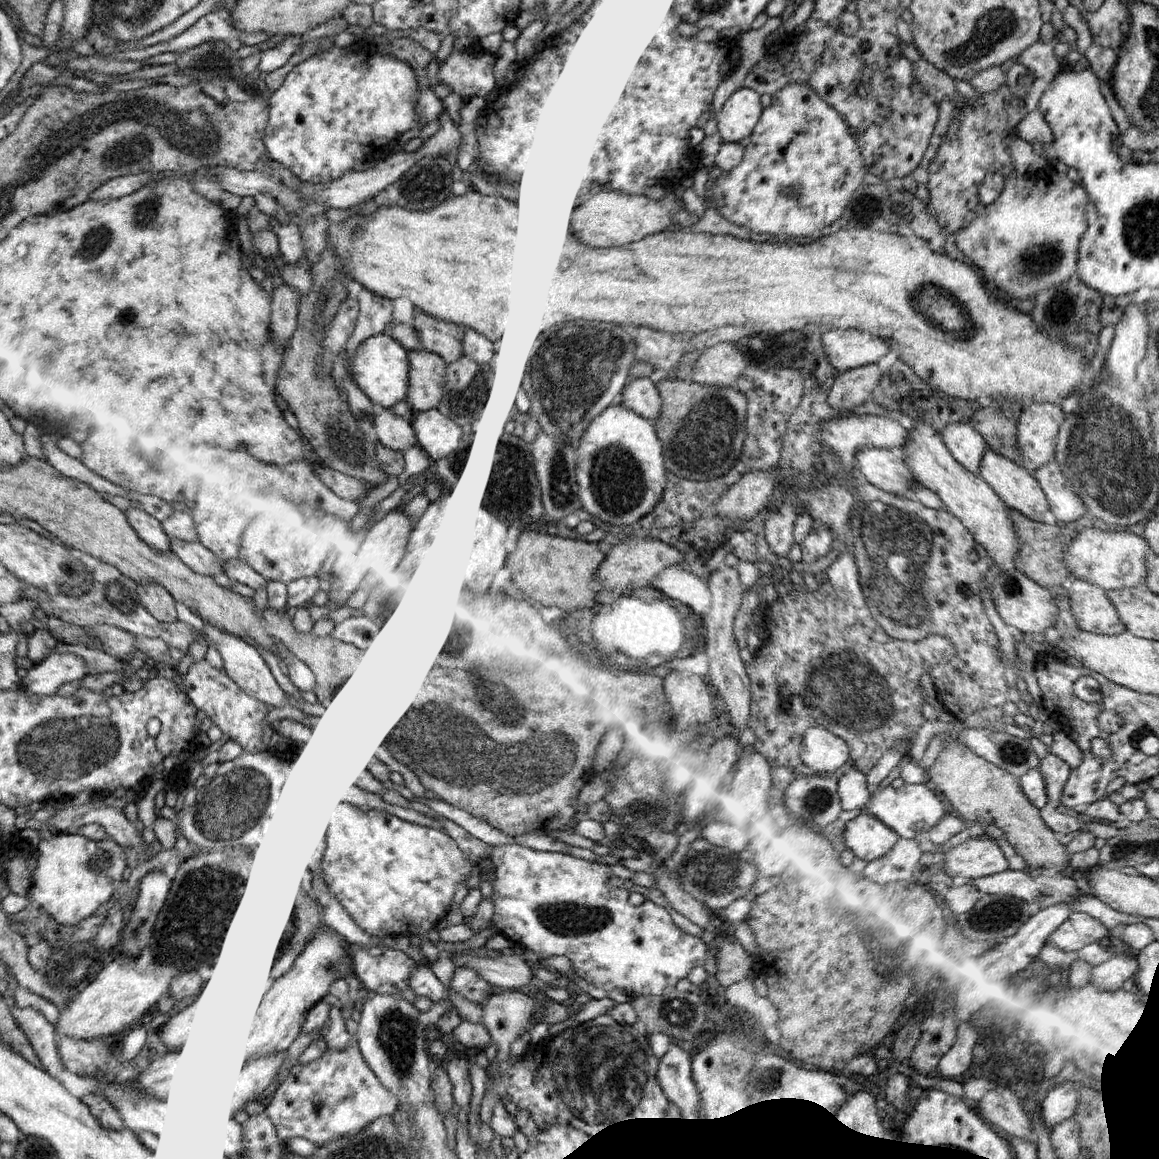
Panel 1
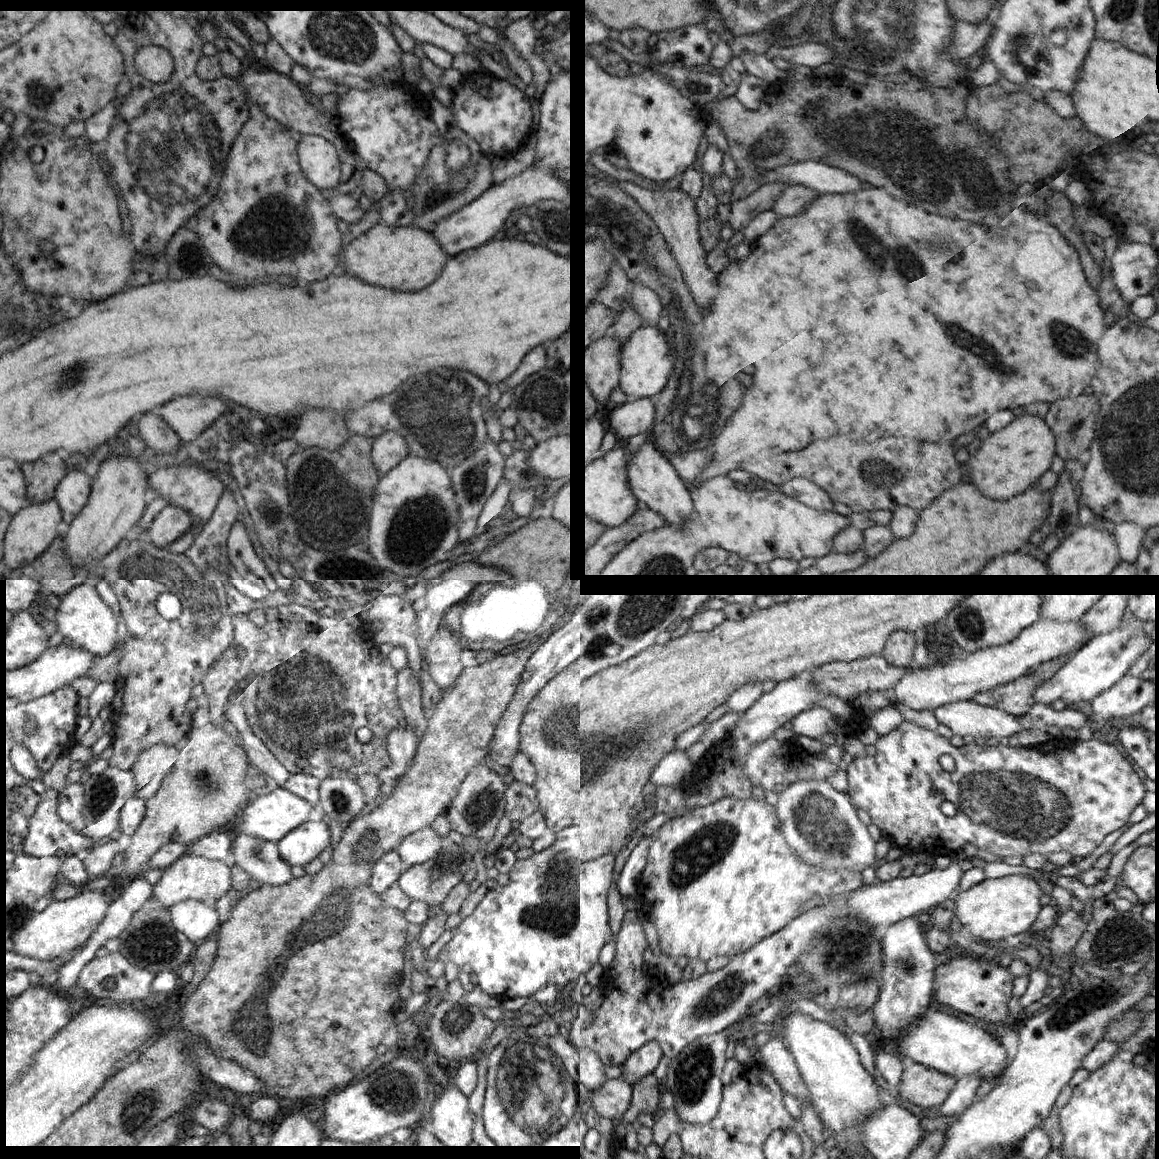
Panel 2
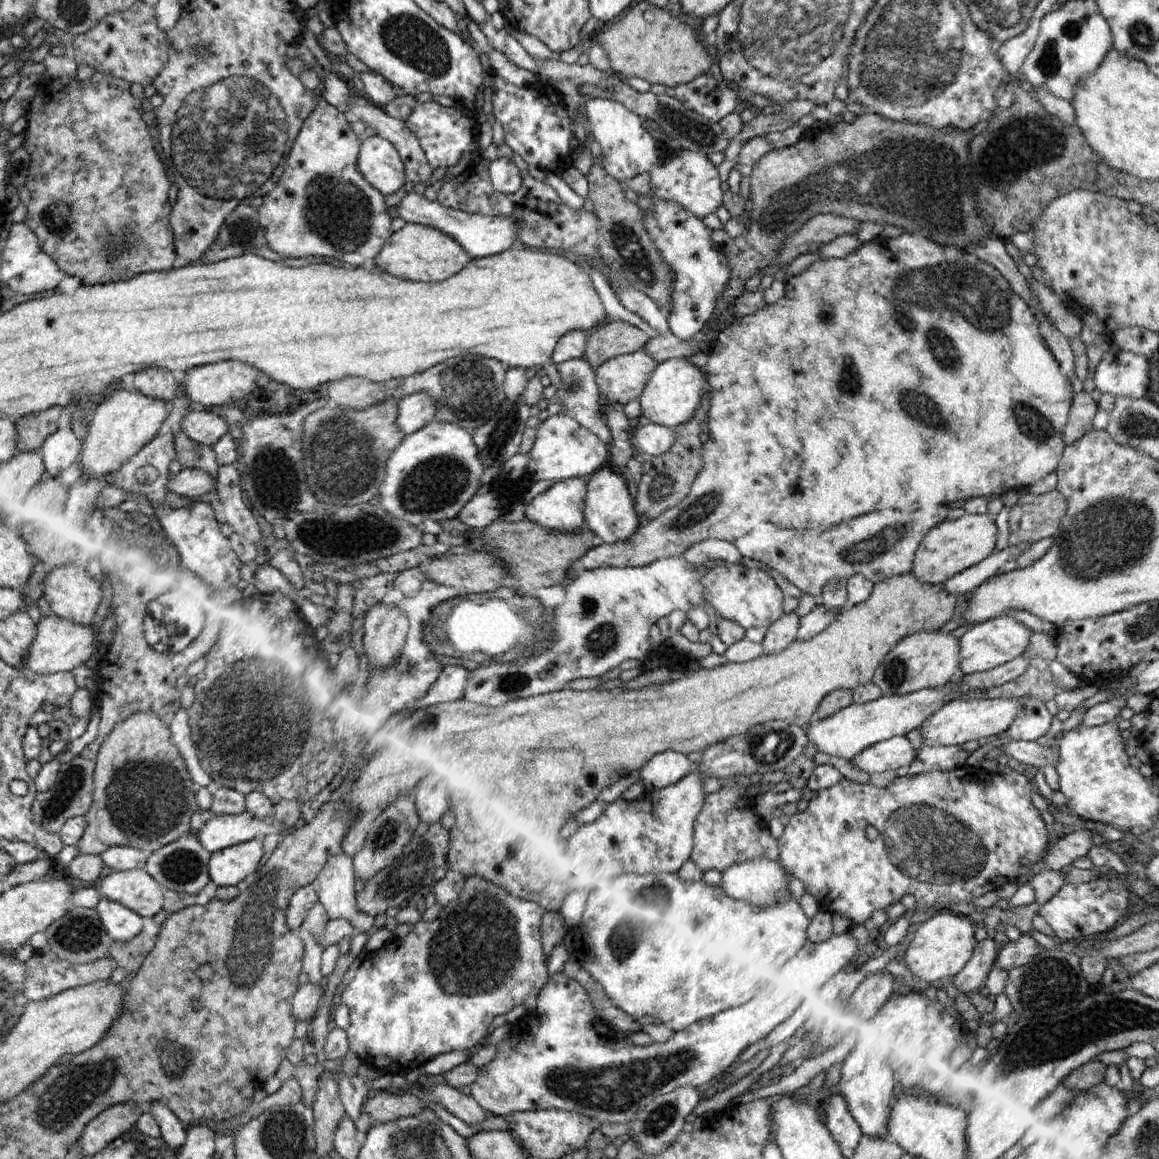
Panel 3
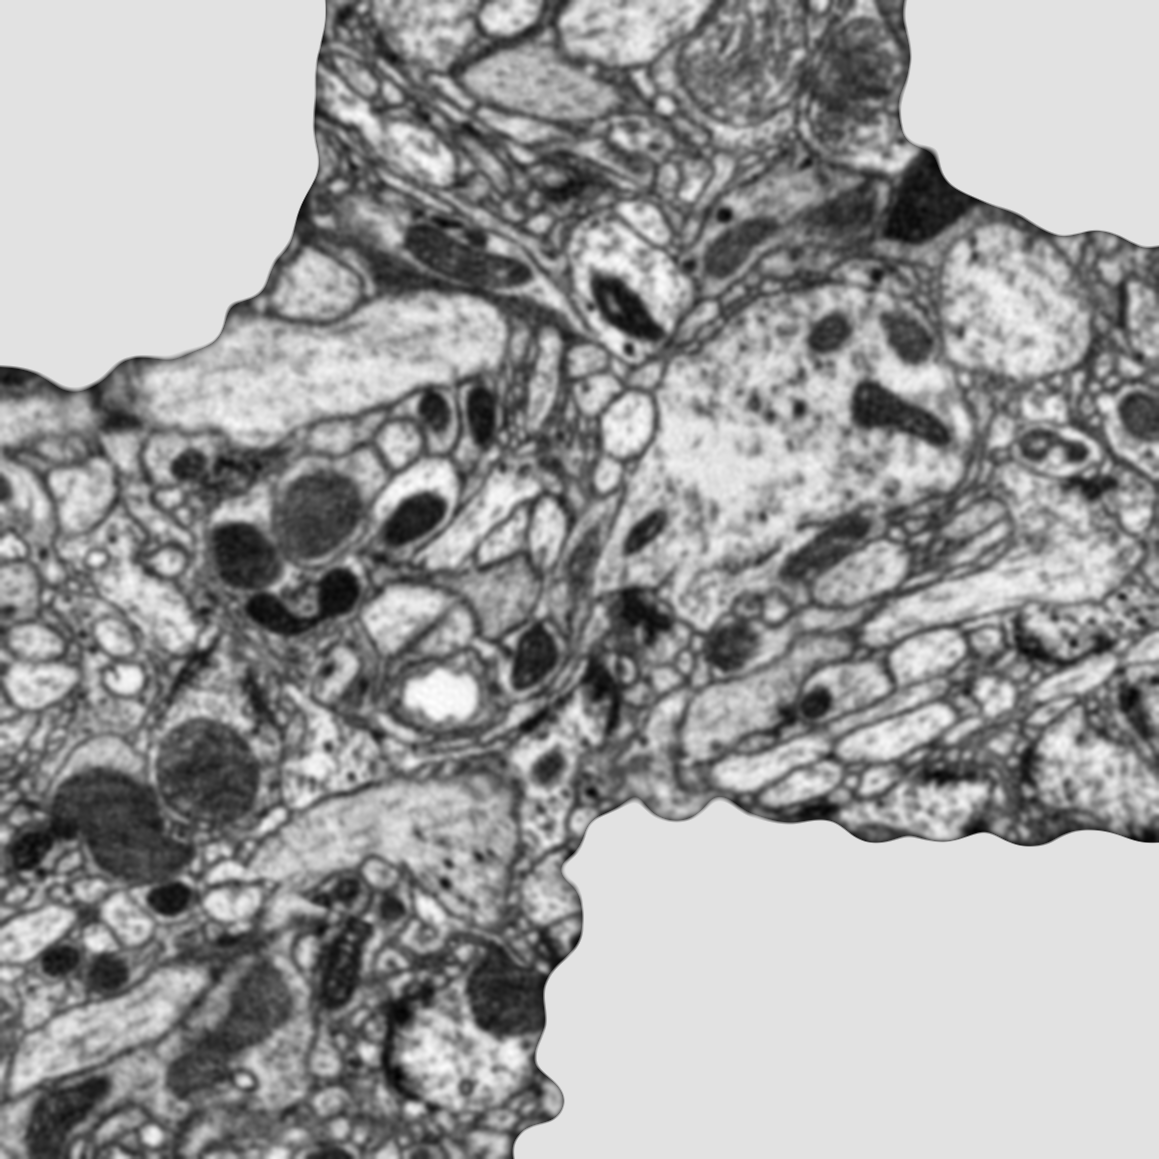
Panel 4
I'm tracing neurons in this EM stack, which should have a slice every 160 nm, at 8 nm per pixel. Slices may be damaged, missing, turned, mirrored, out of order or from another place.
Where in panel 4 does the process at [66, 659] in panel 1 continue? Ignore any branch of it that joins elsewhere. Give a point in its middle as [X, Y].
[811, 783]

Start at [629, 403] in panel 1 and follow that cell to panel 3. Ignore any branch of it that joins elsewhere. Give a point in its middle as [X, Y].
[416, 410]

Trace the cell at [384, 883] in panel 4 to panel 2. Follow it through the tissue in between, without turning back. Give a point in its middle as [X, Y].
[638, 600]

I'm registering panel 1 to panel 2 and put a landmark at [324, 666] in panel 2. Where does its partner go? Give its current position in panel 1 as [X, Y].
[811, 655]

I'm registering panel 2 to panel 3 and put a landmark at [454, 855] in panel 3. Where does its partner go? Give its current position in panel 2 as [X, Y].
[537, 803]

